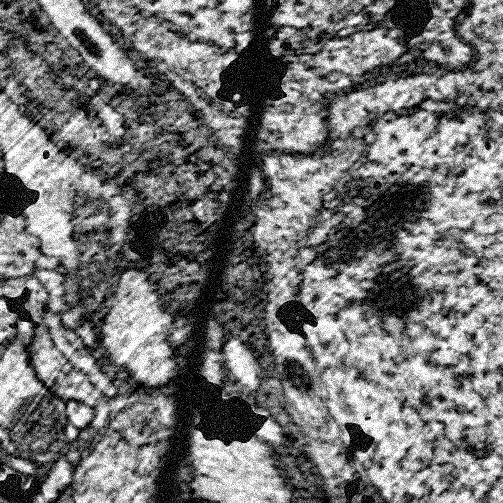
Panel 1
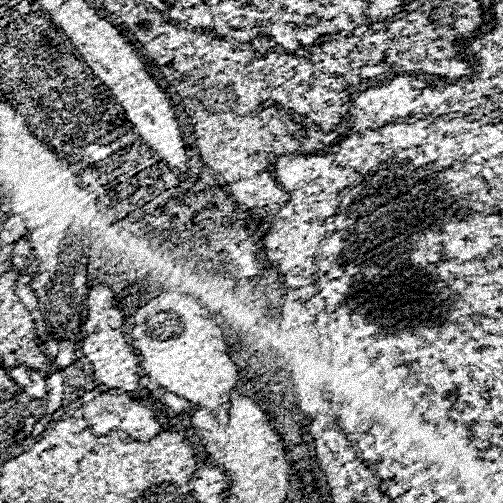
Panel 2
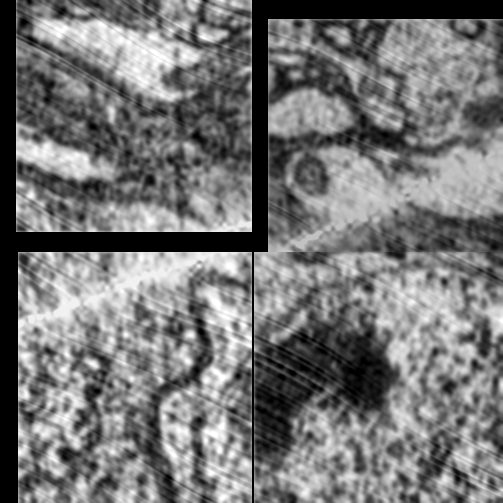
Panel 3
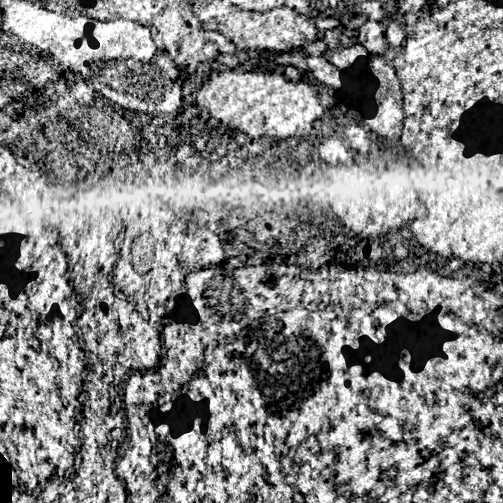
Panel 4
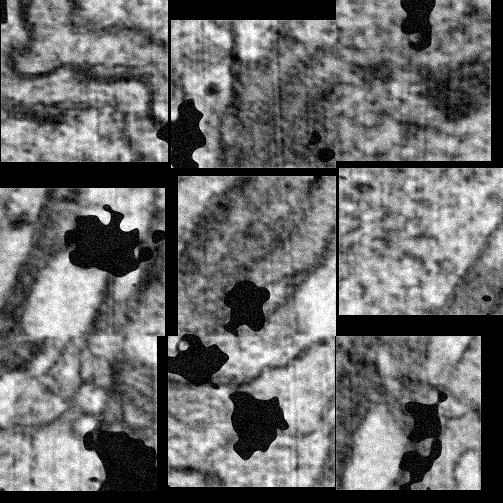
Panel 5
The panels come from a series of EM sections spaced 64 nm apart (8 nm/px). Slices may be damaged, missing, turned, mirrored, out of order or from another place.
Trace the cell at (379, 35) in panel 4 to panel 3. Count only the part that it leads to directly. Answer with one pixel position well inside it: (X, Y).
(341, 35)

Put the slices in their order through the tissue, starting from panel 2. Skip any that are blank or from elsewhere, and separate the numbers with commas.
2, 3, 1, 5, 4

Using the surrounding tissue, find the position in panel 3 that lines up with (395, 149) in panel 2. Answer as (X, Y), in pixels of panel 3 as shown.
(223, 423)

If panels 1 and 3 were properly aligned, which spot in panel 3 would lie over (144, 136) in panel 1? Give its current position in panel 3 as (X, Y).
(108, 138)

